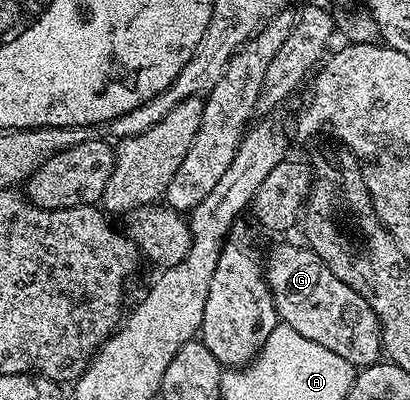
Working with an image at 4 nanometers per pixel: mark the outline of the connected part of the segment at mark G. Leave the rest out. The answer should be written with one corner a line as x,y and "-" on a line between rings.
302,244
278,246
265,255
264,273
279,319
296,328
300,336
324,344
328,352
344,356
344,360
356,368
373,366
383,357
382,326
376,312
368,308
368,300
364,300
360,292
348,288
348,284
344,284
344,280
340,280
340,276
336,276
313,250

